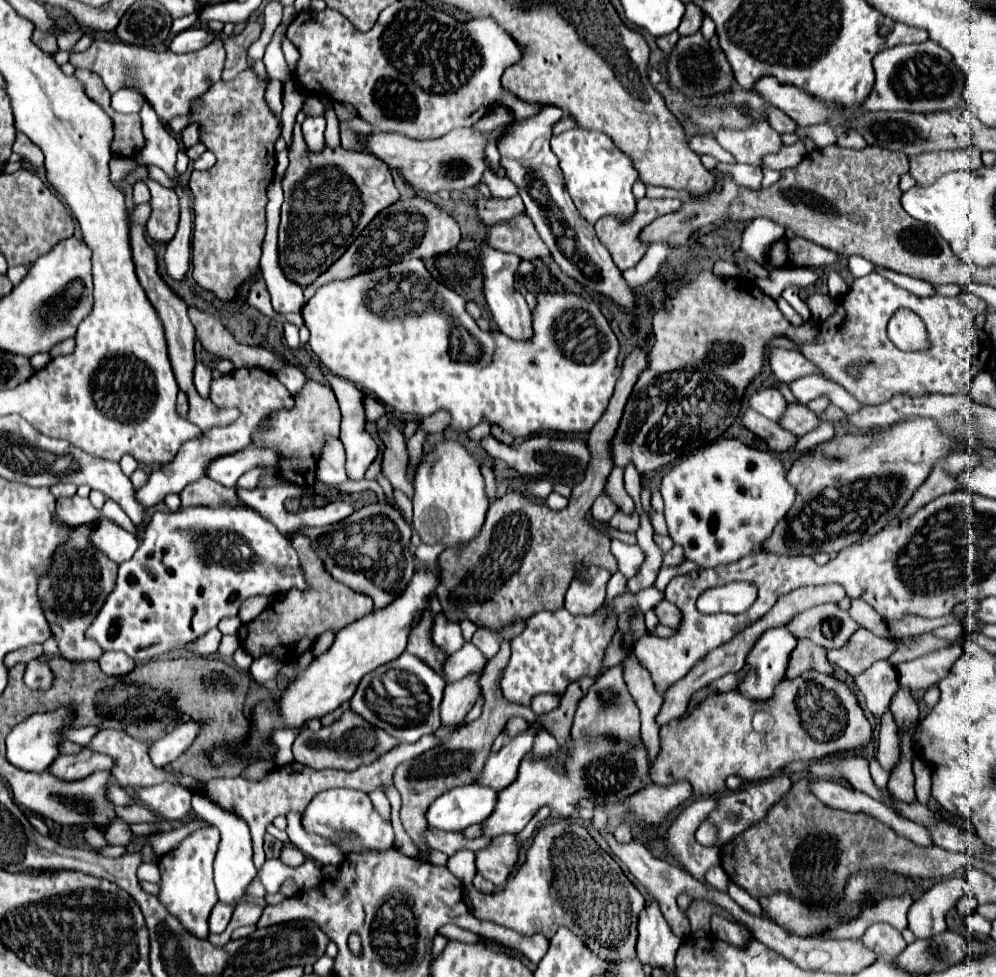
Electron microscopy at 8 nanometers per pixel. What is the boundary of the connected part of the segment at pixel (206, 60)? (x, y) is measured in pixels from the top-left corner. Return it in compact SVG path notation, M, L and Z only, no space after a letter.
M96 38L88 50L70 54L70 64L74 68L86 68L96 72L104 80L104 86L110 90L110 94L118 92L124 86L132 86L140 90L160 120L186 116L192 100L200 98L212 84L220 80L224 60L226 60L226 52L220 38L188 54L174 54L170 50L154 52L142 46L128 46L122 42L102 42Z

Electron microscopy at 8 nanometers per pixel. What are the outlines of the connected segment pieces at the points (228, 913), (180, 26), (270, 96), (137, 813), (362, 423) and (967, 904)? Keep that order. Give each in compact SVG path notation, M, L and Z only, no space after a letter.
M218 902L210 912L210 922L208 922L210 934L222 934L226 930L230 918L232 918L232 912L234 912L232 904L220 904Z
M190 14L178 19L173 20L172 26L170 28L172 34L178 34L190 26L194 26L194 22L198 19L198 14Z
M270 80L265 92L265 100L269 108L276 114L281 123L283 83L278 80Z
M135 804L127 807L115 806L115 812L117 817L128 822L129 824L135 824L137 821L148 821L152 824L162 824L163 819L158 818L156 814L152 812L145 806Z
M320 368L322 376L326 378L326 382L330 384L330 388L334 390L336 394L336 400L340 404L340 410L342 410L342 432L340 432L340 440L346 448L346 470L350 474L350 478L364 478L364 472L368 470L368 466L374 462L376 458L376 452L378 452L378 446L376 442L372 440L372 436L366 432L366 414L364 414L364 406L362 406L362 392L348 380L340 378L340 376L334 376L332 372Z
M964 896L964 898L960 898L958 900L958 904L956 904L956 910L958 910L958 914L960 916L970 916L974 910L976 910L976 900L972 898L972 896Z

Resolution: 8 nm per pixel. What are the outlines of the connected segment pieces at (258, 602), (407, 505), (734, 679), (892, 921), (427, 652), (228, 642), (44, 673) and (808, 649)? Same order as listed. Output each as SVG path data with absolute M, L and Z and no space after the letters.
M253 596L242 602L238 616L243 624L257 618L271 603L271 597Z
M393 490L394 499L397 503L399 509L401 510L406 522L412 526L412 501L410 498L406 497L406 495L400 490Z
M736 672L736 674L726 674L724 678L716 680L716 682L714 682L714 686L716 686L720 692L732 690L732 688L738 684L738 676L740 676L740 674L742 674L742 672Z
M906 896L906 898L898 898L898 900L884 900L882 904L876 904L874 908L870 908L870 912L874 914L874 924L876 922L886 922L890 926L894 926L896 930L904 930L906 924L906 914L908 908L912 906L913 898Z
M430 610L422 614L422 620L418 624L418 628L414 628L414 636L410 636L408 640L408 652L418 656L420 660L424 660L428 666L432 666L438 674L442 674L442 664L446 660L446 654L442 654L430 640L430 628L432 628L432 620L430 620Z
M223 635L218 653L224 656L232 656L239 646L240 642L236 635Z
M32 660L26 666L24 682L30 688L50 688L50 684L52 684L52 672L50 672L50 668L46 664L40 664L38 660Z
M798 640L798 646L790 656L790 666L788 666L786 676L796 678L796 676L804 674L806 670L818 670L824 674L834 674L832 666L826 660L824 648L818 648L816 644L812 644L808 640Z

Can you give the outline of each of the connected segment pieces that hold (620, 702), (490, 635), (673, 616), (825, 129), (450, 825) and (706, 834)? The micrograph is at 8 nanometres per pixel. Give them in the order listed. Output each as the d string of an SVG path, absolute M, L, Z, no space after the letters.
M614 666L608 672L604 672L590 686L586 696L578 702L578 710L576 710L574 724L572 724L572 736L574 738L594 738L600 734L608 734L614 738L618 736L620 740L632 740L640 736L640 712L624 684L622 666Z
M480 628L480 630L474 632L474 636L472 636L470 642L484 654L486 660L490 660L490 658L498 652L500 640L502 640L502 636L498 638L498 636L496 636L494 632L490 632L488 628Z
M662 600L660 604L656 604L654 612L656 612L660 624L664 624L664 626L676 628L680 624L680 610L672 602L668 602L668 600Z
M818 124L818 126L812 126L812 128L798 128L796 130L796 136L800 140L804 138L810 138L818 148L824 148L828 144L834 144L836 142L836 132L830 124Z
M480 784L452 788L438 796L428 808L428 826L456 832L484 822L494 812L496 796L496 790Z
M702 822L700 828L696 830L696 840L700 844L706 844L706 846L712 846L716 842L716 828L710 824L710 822Z

